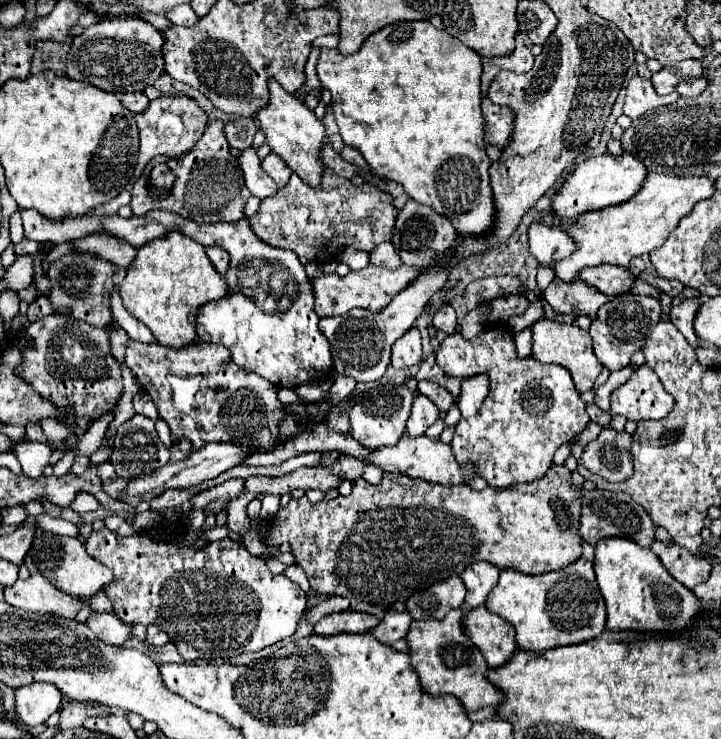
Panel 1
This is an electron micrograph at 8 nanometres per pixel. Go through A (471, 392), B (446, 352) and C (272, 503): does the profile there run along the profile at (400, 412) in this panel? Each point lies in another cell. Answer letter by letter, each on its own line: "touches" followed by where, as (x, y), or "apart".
A: apart
B: apart
C: apart

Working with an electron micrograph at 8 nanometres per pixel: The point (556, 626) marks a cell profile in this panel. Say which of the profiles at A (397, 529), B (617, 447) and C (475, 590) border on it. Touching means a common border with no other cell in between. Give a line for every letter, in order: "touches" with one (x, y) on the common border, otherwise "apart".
A: touches (539, 573)
B: apart
C: touches (492, 588)

